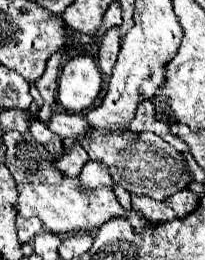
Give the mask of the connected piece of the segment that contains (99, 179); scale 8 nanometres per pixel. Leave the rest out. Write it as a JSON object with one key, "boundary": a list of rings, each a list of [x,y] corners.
{"boundary":[[[88,161],[78,179],[80,179],[82,187],[88,189],[88,191],[92,191],[92,189],[96,189],[100,185],[112,187],[112,177],[108,173],[108,167],[104,163],[100,163],[100,161]]]}

